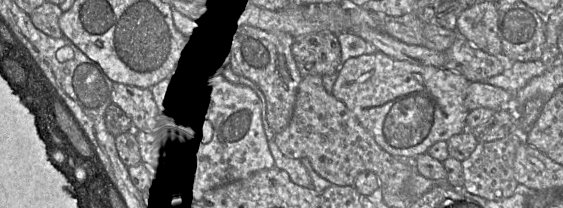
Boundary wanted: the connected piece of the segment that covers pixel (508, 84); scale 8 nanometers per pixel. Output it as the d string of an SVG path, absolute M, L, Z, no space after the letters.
M541 59L528 62L513 62L509 69L494 77L487 78L483 83L500 87L511 94L524 88L529 81L547 71Z

